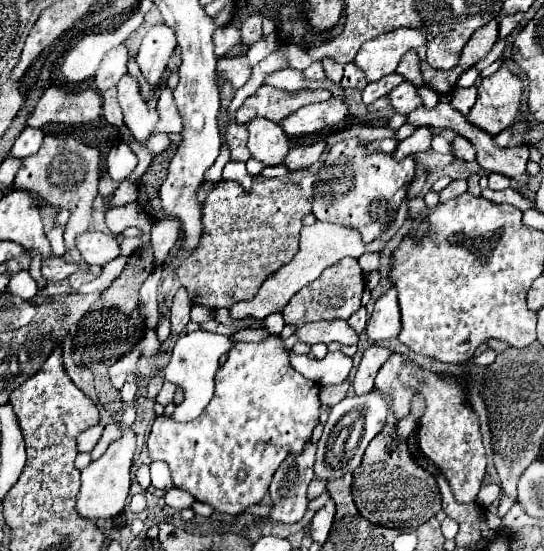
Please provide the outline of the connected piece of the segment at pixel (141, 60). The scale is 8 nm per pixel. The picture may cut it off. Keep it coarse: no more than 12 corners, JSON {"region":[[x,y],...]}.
{"region":[[154,25],[142,39],[136,63],[156,87],[176,47],[168,25]]}

